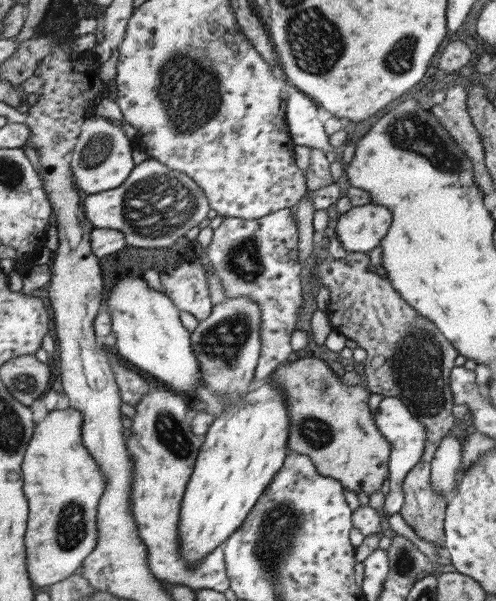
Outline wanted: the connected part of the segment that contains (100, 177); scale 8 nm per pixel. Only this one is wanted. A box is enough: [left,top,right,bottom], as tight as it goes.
[70,115,133,194]

